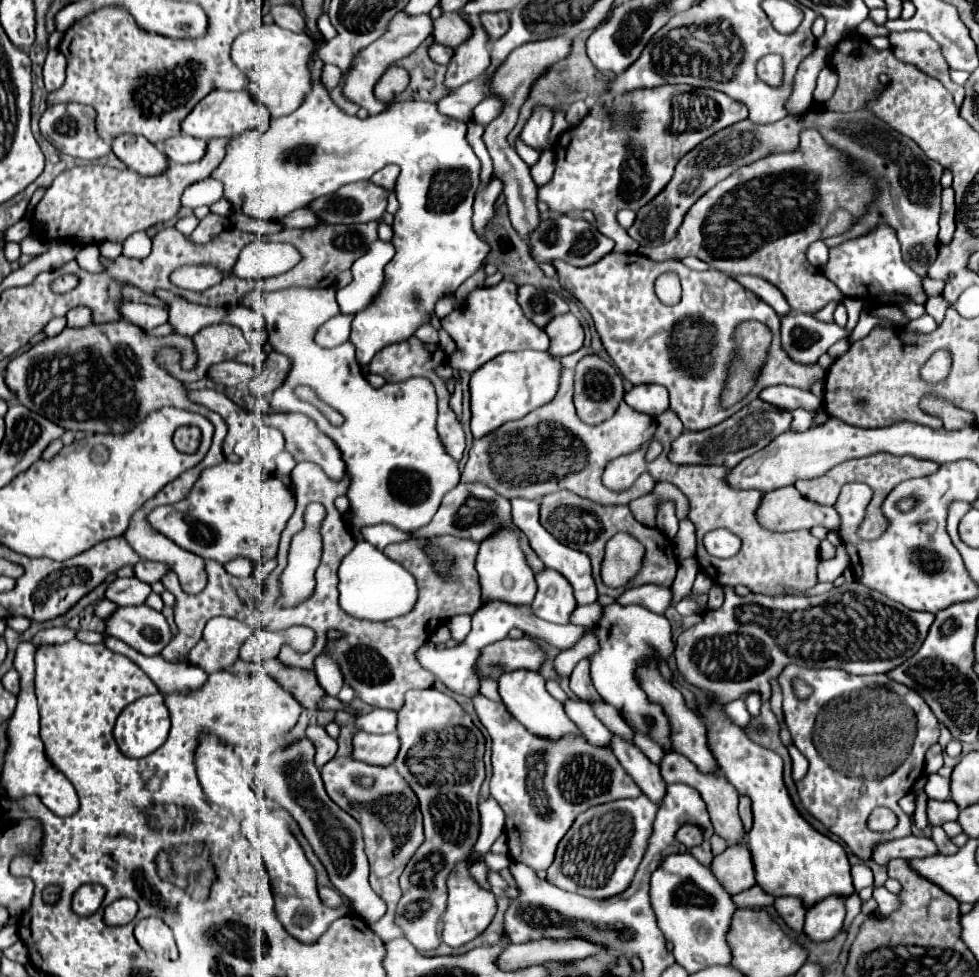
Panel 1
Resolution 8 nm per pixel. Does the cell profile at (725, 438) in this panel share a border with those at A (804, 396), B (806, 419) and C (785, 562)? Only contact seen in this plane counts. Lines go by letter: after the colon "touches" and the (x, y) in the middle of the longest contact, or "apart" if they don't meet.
A: touches (774, 405)
B: touches (792, 419)
C: touches (690, 464)

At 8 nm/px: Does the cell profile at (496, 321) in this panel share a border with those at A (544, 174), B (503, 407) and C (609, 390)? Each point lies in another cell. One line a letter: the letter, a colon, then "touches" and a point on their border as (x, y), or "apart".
A: apart
B: touches (509, 351)
C: apart

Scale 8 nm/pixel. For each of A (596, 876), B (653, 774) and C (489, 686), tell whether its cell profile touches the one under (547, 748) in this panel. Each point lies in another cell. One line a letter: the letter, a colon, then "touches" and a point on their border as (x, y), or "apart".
A: touches (578, 815)
B: touches (625, 770)
C: touches (488, 698)

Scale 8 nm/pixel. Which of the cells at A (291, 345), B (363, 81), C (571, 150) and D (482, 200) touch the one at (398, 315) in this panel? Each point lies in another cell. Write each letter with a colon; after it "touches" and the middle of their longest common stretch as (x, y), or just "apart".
A: touches (355, 353)
B: touches (379, 112)
C: apart
D: touches (472, 213)

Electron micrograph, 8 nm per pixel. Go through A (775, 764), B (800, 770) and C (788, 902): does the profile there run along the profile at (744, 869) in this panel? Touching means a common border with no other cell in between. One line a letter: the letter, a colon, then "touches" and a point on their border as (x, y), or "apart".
A: touches (752, 863)
B: apart
C: apart

